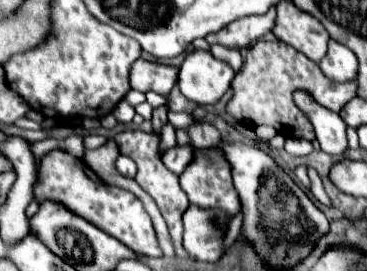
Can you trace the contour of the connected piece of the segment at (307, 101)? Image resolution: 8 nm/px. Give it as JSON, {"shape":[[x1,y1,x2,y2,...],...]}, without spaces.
{"shape":[[295,91,293,101,297,103,297,107,301,107,301,111,305,111,311,125,315,127,321,149,331,155,341,155,347,149,345,121,341,119,341,115,319,107,319,103,313,103,313,97,305,95,305,91]]}

